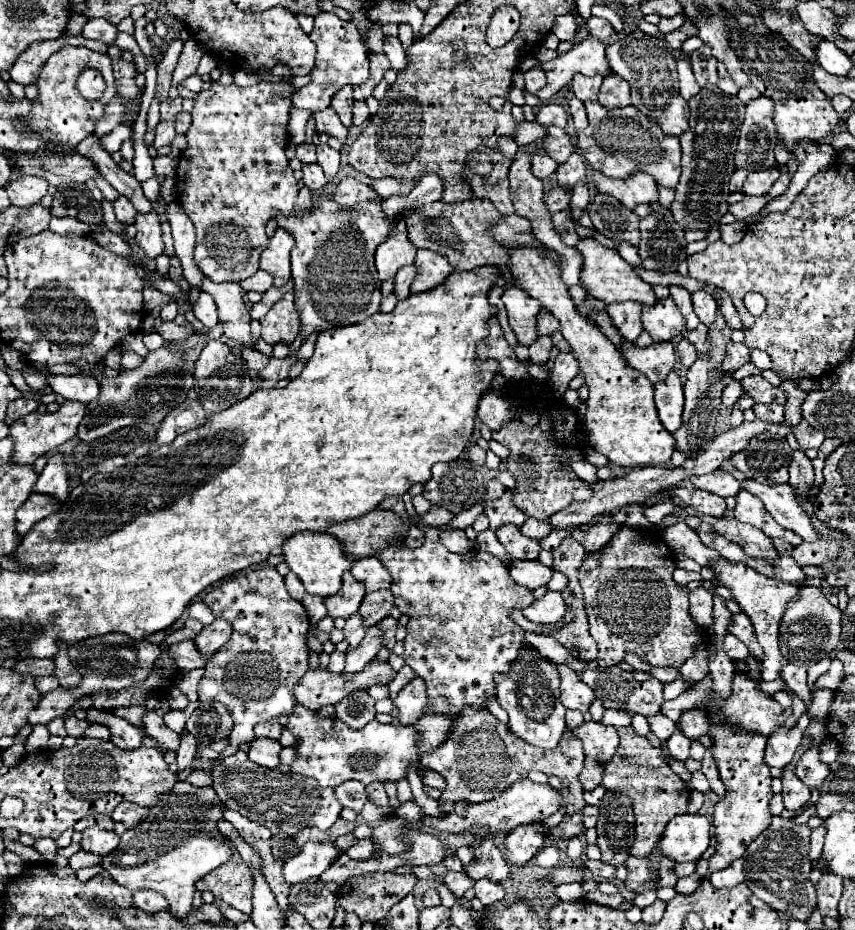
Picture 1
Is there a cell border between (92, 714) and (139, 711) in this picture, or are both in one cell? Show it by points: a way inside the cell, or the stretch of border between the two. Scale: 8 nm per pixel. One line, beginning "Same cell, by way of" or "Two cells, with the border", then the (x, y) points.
Two cells, with the border (113, 711), (119, 718), (123, 718), (123, 720), (127, 720), (127, 722), (139, 728), (144, 727)

